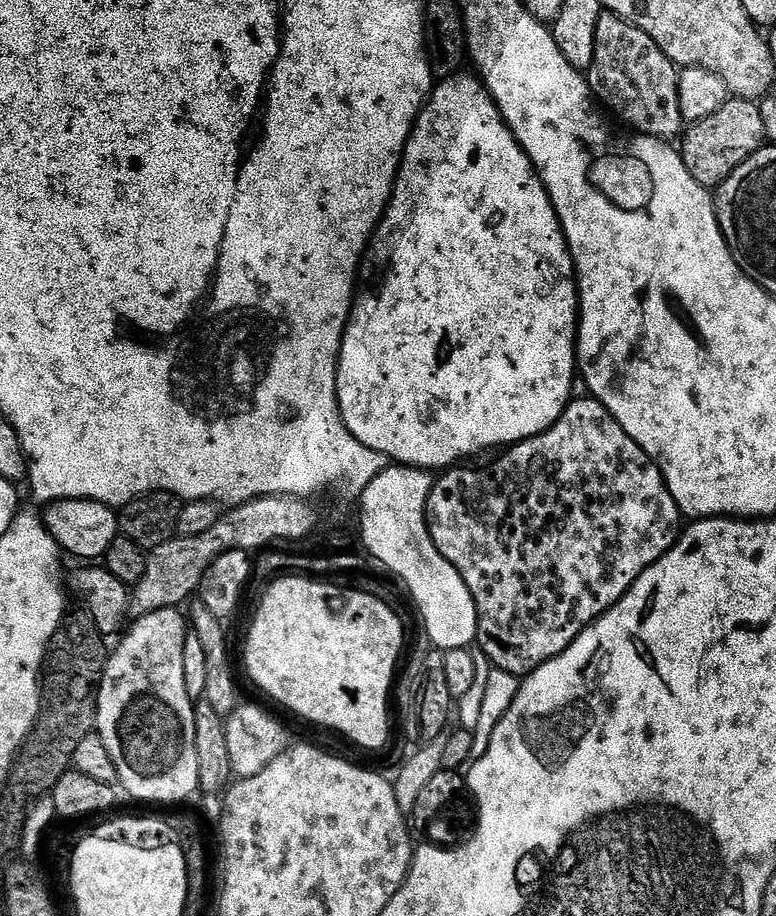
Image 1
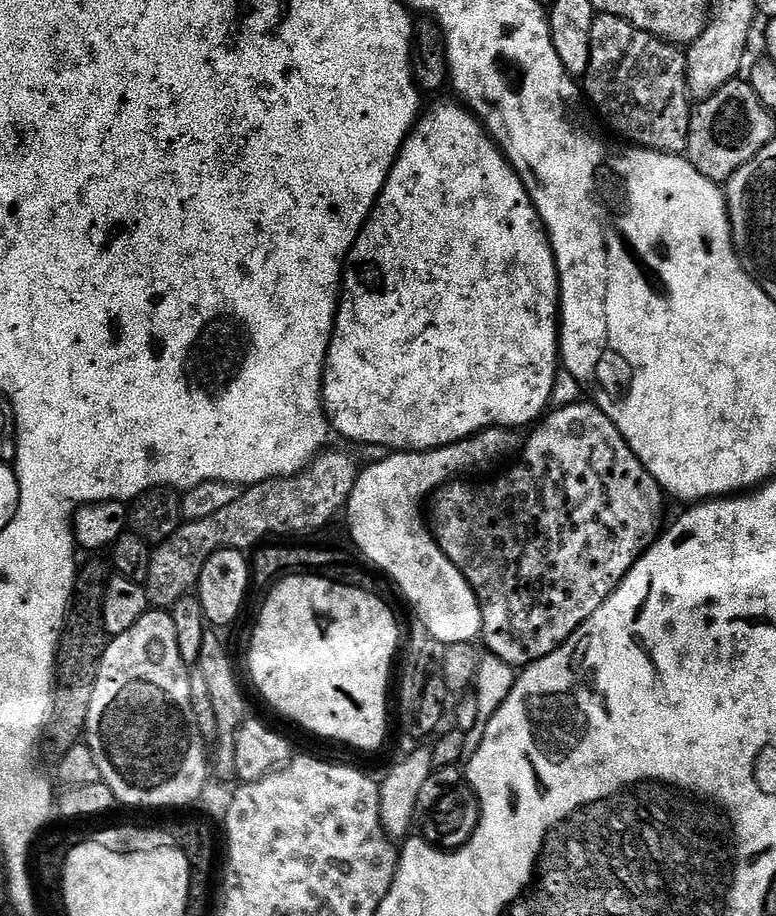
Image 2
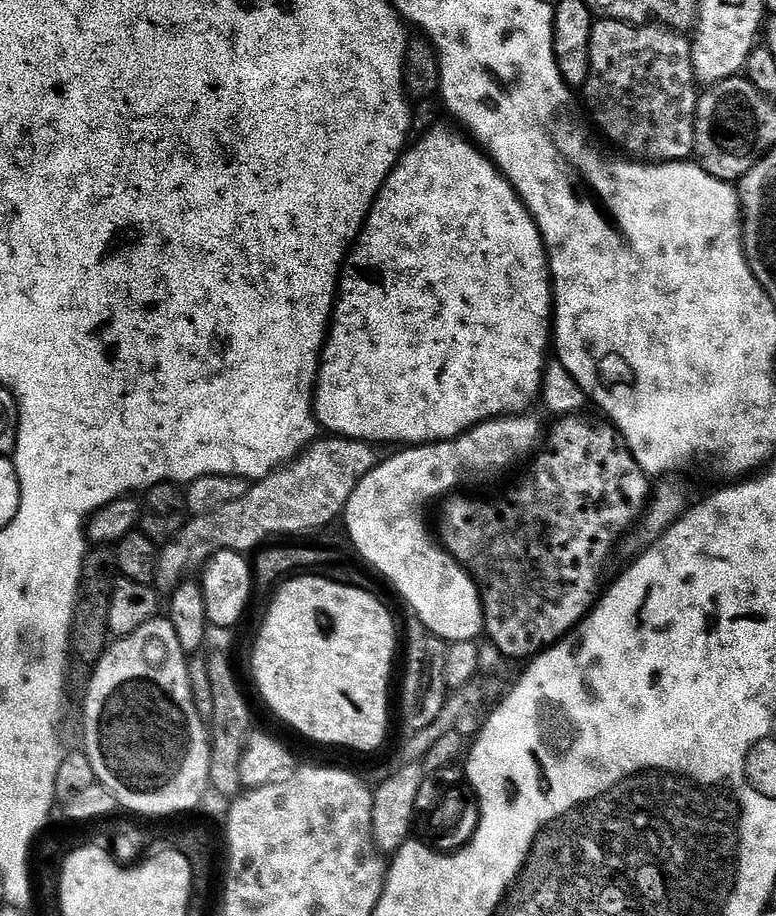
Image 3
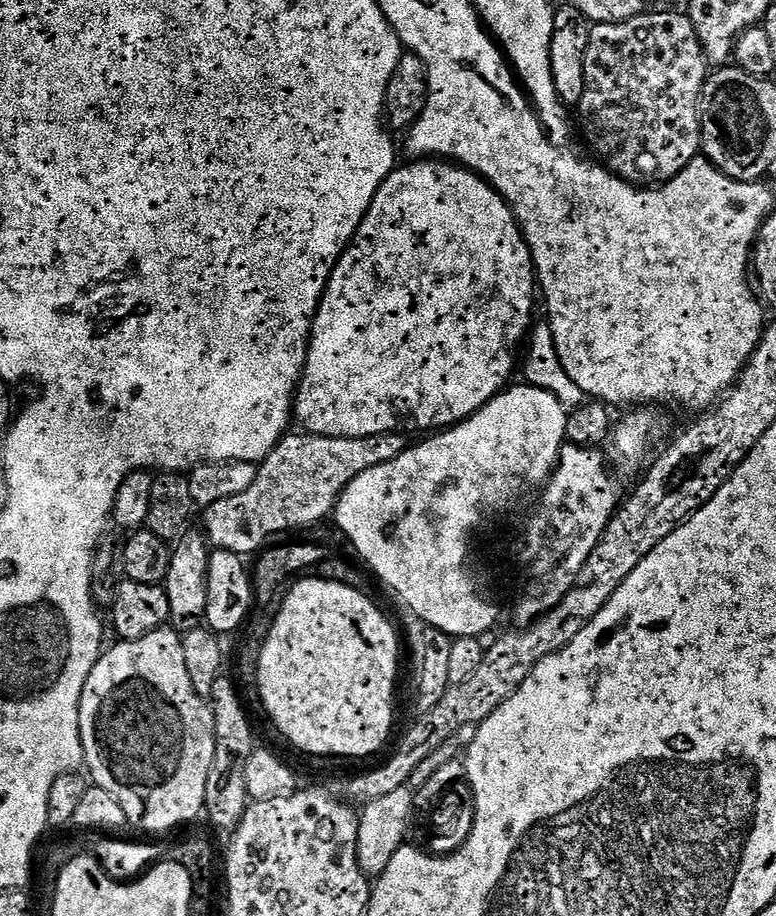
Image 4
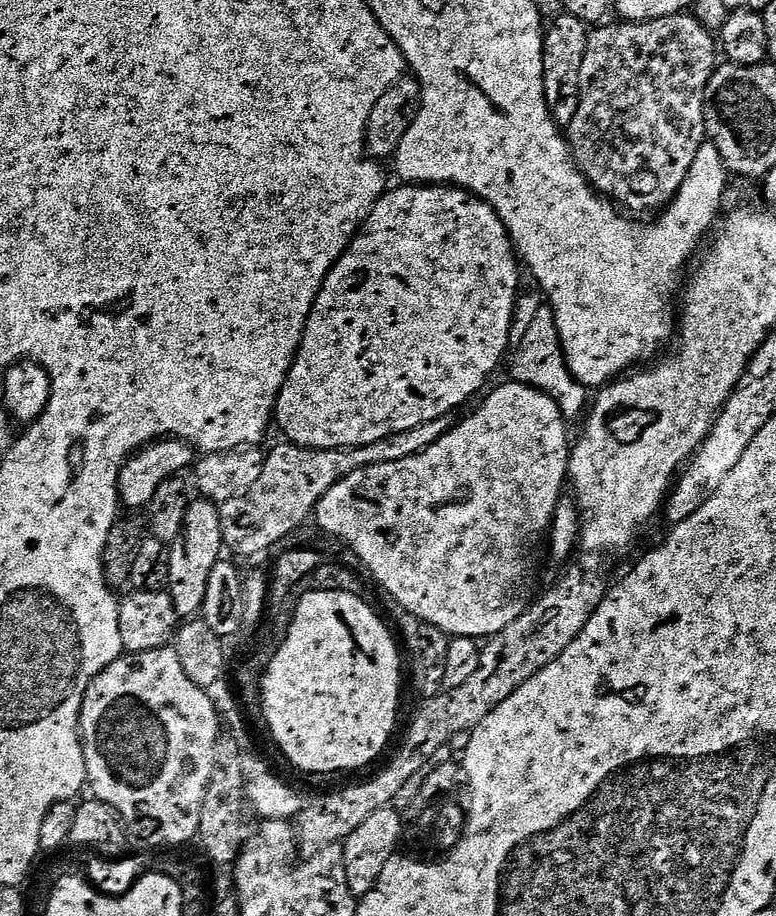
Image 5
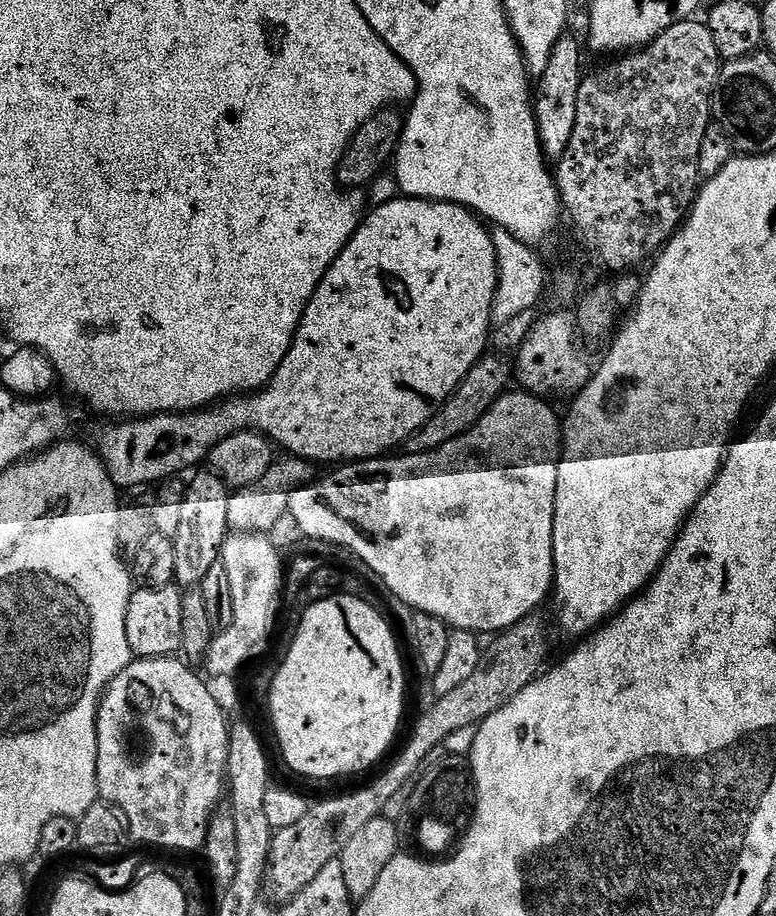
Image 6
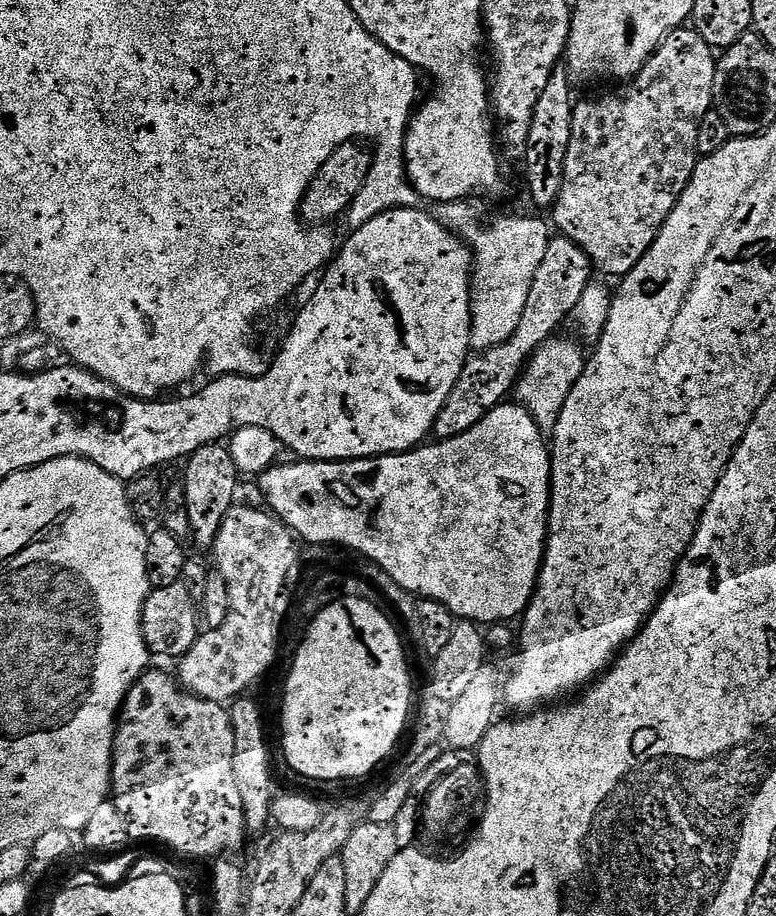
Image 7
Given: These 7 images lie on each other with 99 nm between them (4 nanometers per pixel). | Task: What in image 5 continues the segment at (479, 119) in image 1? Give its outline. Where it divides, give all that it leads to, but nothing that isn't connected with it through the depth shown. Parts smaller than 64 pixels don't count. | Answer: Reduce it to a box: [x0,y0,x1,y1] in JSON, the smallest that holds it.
[274,184,522,448]

